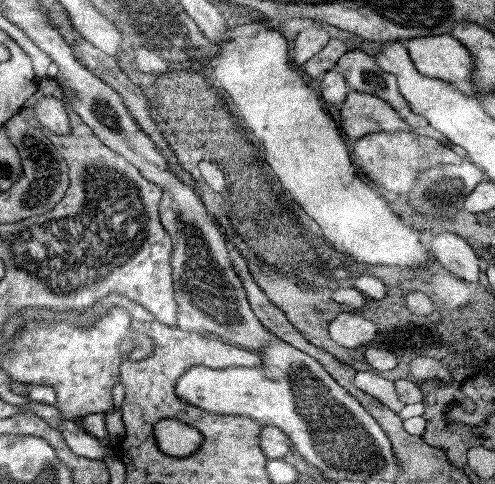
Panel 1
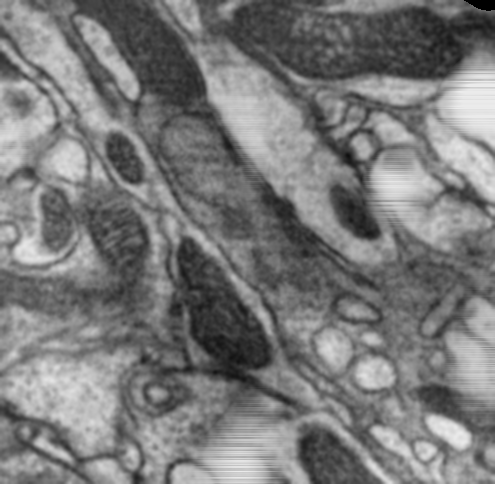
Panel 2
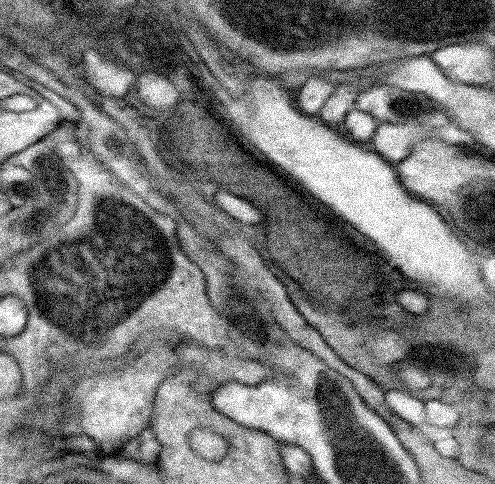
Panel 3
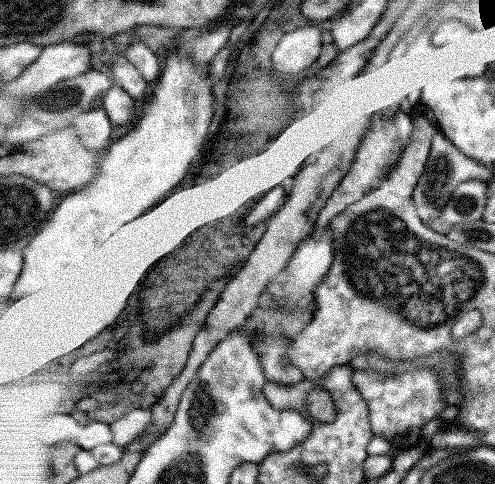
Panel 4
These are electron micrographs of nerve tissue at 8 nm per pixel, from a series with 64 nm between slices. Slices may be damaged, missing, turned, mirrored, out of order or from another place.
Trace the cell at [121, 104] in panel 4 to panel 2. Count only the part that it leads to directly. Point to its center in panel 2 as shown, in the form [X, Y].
[364, 146]

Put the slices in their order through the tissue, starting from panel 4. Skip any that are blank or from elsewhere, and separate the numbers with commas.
4, 3, 1, 2

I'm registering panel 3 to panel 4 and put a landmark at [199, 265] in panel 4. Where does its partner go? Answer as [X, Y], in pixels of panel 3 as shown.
[311, 264]

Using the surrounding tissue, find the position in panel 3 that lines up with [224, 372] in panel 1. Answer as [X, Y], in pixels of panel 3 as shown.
[257, 388]

